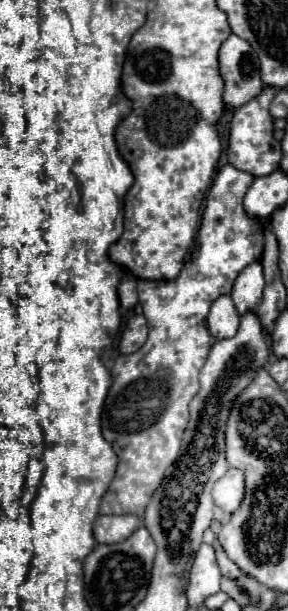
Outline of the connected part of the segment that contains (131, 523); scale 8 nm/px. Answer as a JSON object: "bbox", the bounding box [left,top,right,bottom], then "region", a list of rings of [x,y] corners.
{"bbox":[93,516,143,544],"region":[[[99,516],[93,524],[93,536],[97,544],[117,544],[141,526],[143,518],[139,516]]]}

